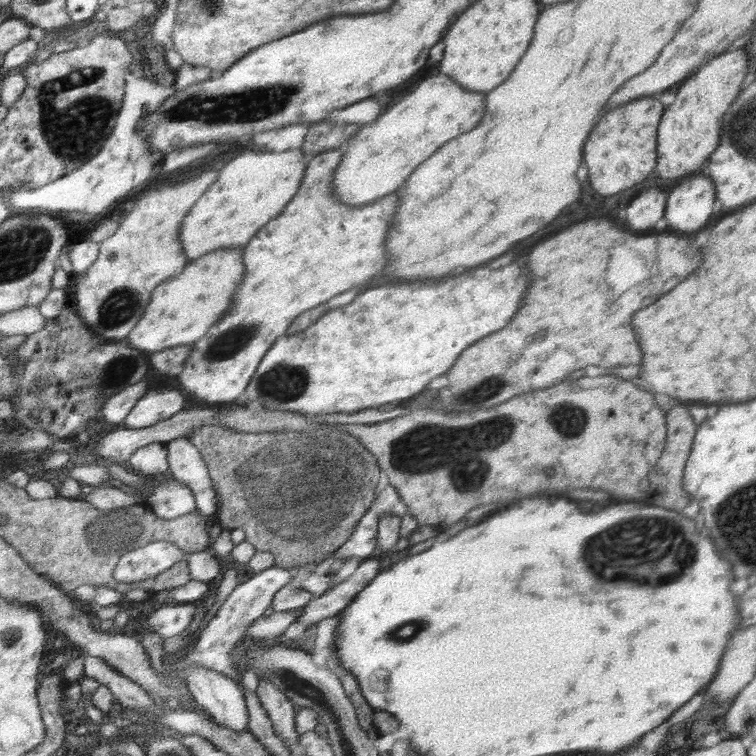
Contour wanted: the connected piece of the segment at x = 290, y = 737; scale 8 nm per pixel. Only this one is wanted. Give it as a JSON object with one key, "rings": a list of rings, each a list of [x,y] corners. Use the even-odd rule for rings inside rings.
{"rings":[[[260,680],[257,695],[262,703],[262,708],[268,714],[268,720],[270,720],[277,737],[281,738],[291,750],[296,746],[296,741],[299,738],[295,729],[296,710],[294,710],[294,706],[296,704],[266,680]]]}

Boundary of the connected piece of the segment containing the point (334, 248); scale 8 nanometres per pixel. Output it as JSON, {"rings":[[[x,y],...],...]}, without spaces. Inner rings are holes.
{"rings":[[[339,148],[326,151],[318,155],[314,155],[308,158],[308,170],[305,172],[304,183],[301,184],[300,191],[293,197],[293,200],[289,202],[285,210],[281,212],[274,220],[270,221],[270,224],[265,226],[253,237],[248,244],[243,247],[244,259],[245,259],[245,278],[241,282],[241,286],[237,288],[234,293],[232,303],[228,309],[228,312],[223,315],[221,320],[218,320],[209,328],[209,331],[202,336],[196,343],[190,344],[191,353],[183,364],[184,371],[178,375],[178,380],[184,390],[194,394],[196,398],[202,400],[203,405],[212,406],[218,404],[233,404],[233,402],[247,390],[249,383],[252,382],[253,375],[256,374],[258,366],[261,364],[262,357],[268,354],[270,347],[277,342],[280,338],[292,326],[293,322],[297,319],[297,316],[305,314],[307,311],[313,310],[315,307],[319,307],[325,304],[334,296],[338,296],[341,292],[346,292],[350,288],[356,288],[356,286],[364,286],[368,284],[376,274],[382,272],[384,264],[386,264],[386,248],[384,248],[384,240],[388,242],[389,224],[393,220],[393,216],[397,214],[397,208],[399,207],[398,194],[387,195],[383,199],[379,199],[377,202],[363,204],[361,207],[353,207],[349,204],[344,204],[342,201],[336,200],[333,195],[333,175],[338,169],[338,165],[342,163],[344,158],[344,152]]]}

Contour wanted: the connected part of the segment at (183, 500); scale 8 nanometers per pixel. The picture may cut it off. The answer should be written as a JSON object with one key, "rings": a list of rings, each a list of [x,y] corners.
{"rings":[[[175,476],[165,478],[157,486],[149,487],[145,497],[157,516],[172,520],[196,510],[195,498],[190,488]]]}

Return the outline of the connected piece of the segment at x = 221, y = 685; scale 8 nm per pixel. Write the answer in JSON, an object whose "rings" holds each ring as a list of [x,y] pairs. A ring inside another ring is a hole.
{"rings":[[[190,665],[183,676],[193,699],[216,723],[235,731],[248,730],[247,706],[239,682],[198,665]]]}

